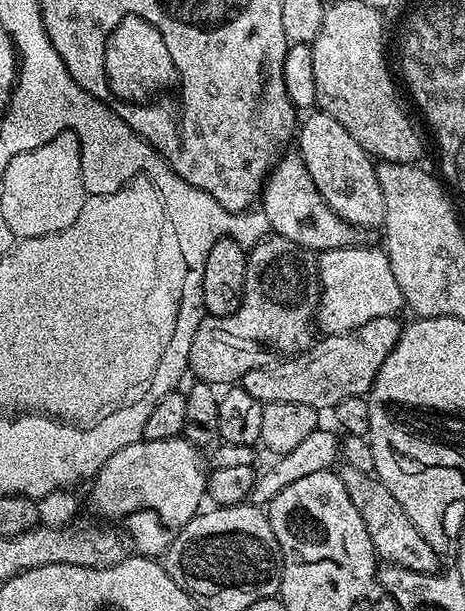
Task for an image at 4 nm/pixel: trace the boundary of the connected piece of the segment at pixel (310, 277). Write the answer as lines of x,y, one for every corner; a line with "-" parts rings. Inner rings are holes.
274,234
267,236
260,244
247,253
247,273
243,297
228,316
204,315
197,334
193,334
193,346
189,346
189,372
196,381
212,386
231,386
242,381
249,370
257,370
266,364
286,360
288,356
297,356
310,348
317,325
315,312
319,309
319,261
316,253
296,242

